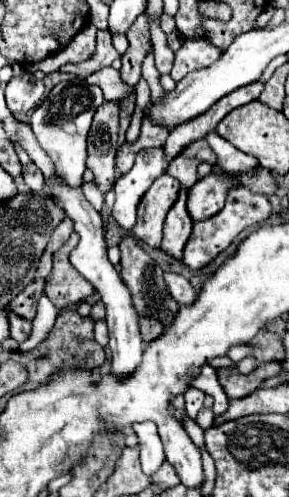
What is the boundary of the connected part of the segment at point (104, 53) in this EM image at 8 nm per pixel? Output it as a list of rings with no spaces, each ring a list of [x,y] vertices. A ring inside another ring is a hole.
[[[98,30],[98,48],[92,54],[92,58],[78,62],[78,64],[64,64],[60,70],[62,72],[70,72],[70,74],[78,74],[80,78],[90,76],[92,72],[110,66],[120,54],[116,52],[116,48],[112,46],[112,36],[108,30]]]

